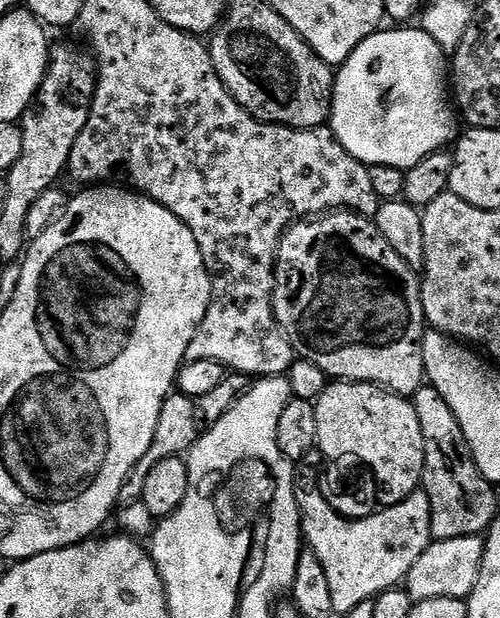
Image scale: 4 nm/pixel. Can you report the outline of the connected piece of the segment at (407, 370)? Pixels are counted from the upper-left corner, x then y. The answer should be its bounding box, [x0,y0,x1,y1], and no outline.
[274,212,428,399]

